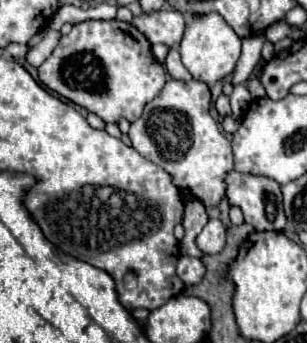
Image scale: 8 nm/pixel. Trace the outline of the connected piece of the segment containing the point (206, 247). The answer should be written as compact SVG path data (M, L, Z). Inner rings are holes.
M210 220L204 226L204 230L198 234L198 238L196 238L196 246L204 254L218 254L218 252L222 252L224 242L226 242L226 230L224 230L220 220Z

